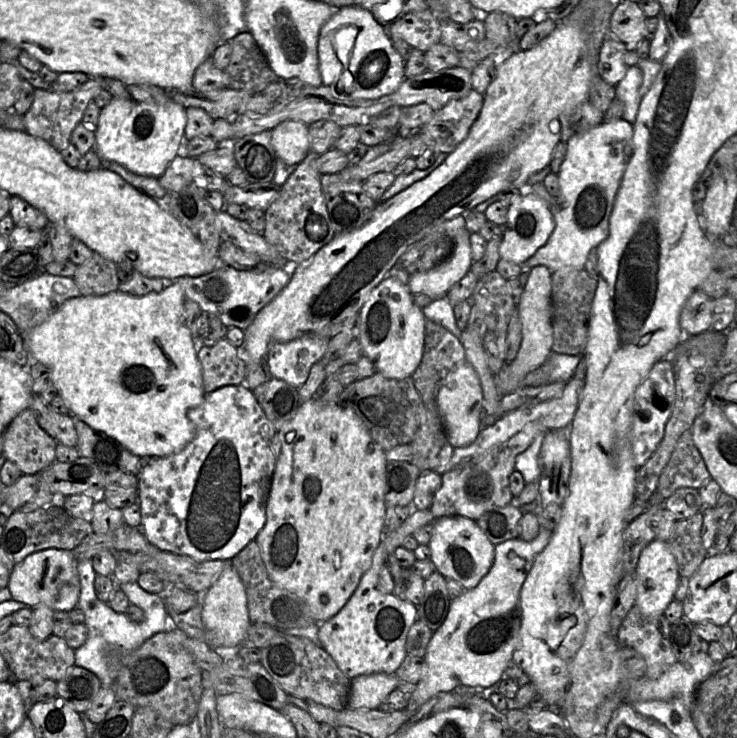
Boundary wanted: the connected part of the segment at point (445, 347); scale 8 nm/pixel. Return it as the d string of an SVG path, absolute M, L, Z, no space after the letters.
M426 319L423 356L411 379L428 409L435 405L448 374L464 361L465 350L460 340L442 325Z

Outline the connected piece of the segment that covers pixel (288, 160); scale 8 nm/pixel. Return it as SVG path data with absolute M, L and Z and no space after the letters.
M285 120L273 128L271 143L278 159L287 165L297 165L310 151L308 125Z

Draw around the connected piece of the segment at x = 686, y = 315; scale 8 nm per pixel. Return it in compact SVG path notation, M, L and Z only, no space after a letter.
M696 289L685 302L680 313L680 326L685 334L698 335L711 329L714 299Z

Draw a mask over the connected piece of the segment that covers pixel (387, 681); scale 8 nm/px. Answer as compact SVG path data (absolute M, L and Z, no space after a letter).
M395 673L360 675L351 680L347 707L351 709L378 709L388 695L402 681Z

